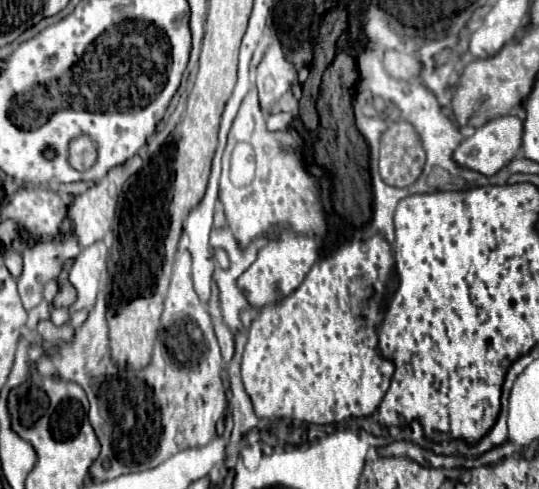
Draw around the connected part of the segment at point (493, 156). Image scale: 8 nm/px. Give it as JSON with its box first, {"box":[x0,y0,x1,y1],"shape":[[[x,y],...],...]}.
{"box":[455,115,523,177],"shape":[[[503,115],[497,119],[491,119],[483,127],[479,127],[469,139],[465,139],[457,149],[455,149],[455,161],[467,169],[475,169],[487,177],[495,175],[503,165],[507,165],[515,153],[521,147],[521,137],[523,137],[523,119],[515,115]]]}

